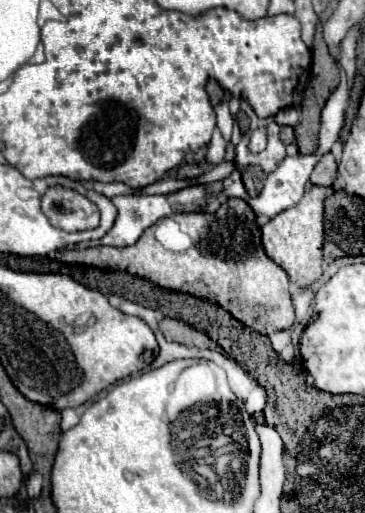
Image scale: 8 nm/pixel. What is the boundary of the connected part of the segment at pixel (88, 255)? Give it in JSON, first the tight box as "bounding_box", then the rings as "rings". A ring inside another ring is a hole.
{"bounding_box":[56,198,294,334],"rings":[[[228,198],[228,202],[224,202],[214,214],[188,212],[188,228],[192,228],[192,240],[196,246],[186,252],[166,250],[154,238],[154,228],[148,228],[134,246],[58,250],[56,258],[66,264],[86,264],[100,270],[122,270],[152,280],[160,288],[206,298],[220,304],[236,320],[260,334],[292,328],[294,306],[288,290],[288,274],[266,256],[260,242],[256,214],[242,198]],[[208,252],[222,252],[222,258]]]}

